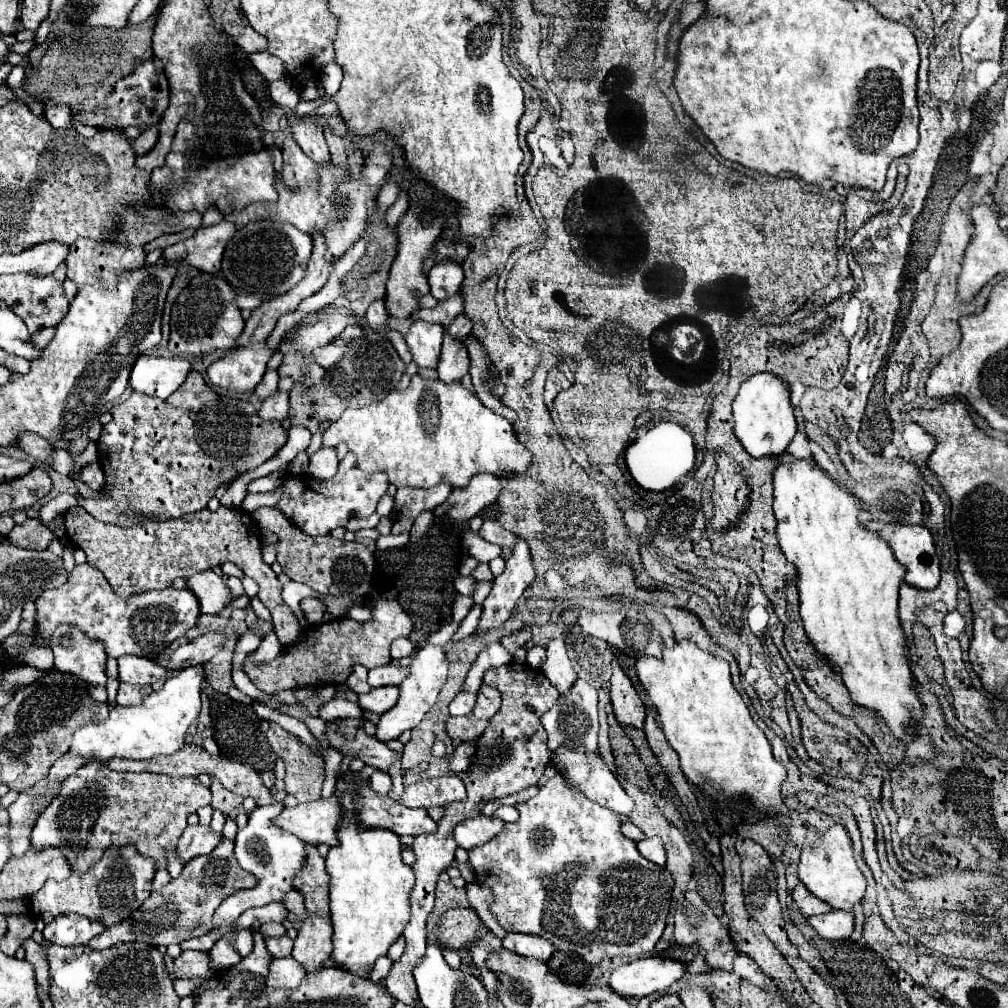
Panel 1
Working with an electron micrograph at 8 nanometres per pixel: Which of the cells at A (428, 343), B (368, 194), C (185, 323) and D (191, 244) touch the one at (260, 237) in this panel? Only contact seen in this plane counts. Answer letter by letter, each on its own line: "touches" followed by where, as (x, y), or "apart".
A: apart
B: touches (280, 221)
C: touches (228, 283)
D: touches (224, 251)

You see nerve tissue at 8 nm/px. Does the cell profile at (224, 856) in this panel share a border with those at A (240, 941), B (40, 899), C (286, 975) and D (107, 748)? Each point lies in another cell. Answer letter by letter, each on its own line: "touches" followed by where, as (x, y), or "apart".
A: apart
B: touches (131, 913)
C: apart
D: apart

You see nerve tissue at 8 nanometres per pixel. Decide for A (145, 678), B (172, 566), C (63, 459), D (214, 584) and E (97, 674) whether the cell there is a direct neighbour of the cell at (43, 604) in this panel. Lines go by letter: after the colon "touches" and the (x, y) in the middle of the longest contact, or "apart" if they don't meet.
A: touches (137, 655)
B: touches (113, 588)
C: apart
D: touches (196, 596)
E: touches (83, 633)

